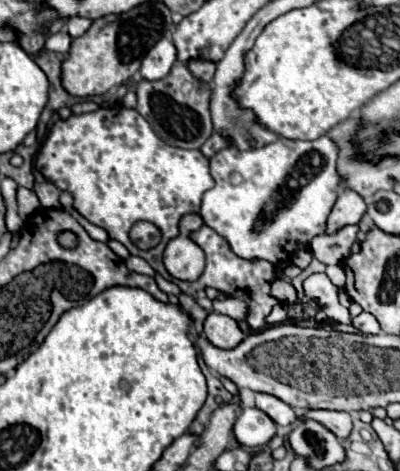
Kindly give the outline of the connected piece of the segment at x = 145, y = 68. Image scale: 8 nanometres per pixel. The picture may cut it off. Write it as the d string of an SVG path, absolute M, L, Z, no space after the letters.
M160 38L148 50L148 54L144 56L140 72L142 72L142 76L146 80L160 80L160 78L164 78L170 72L174 60L176 60L174 44L170 40L166 40L166 38Z

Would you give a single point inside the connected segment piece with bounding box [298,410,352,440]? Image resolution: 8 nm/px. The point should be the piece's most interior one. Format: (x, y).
(339, 423)

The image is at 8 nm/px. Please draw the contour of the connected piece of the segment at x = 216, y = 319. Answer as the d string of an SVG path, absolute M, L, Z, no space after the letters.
M218 312L208 314L208 318L204 322L204 332L206 332L206 338L216 348L222 348L222 350L236 348L244 340L244 334L238 328L238 322L230 316L224 316Z

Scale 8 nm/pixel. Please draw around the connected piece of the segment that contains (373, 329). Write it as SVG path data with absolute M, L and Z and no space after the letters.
M362 312L360 316L356 316L352 320L352 326L358 328L360 332L364 332L364 334L380 334L382 332L376 318L372 314L368 314L368 312Z

